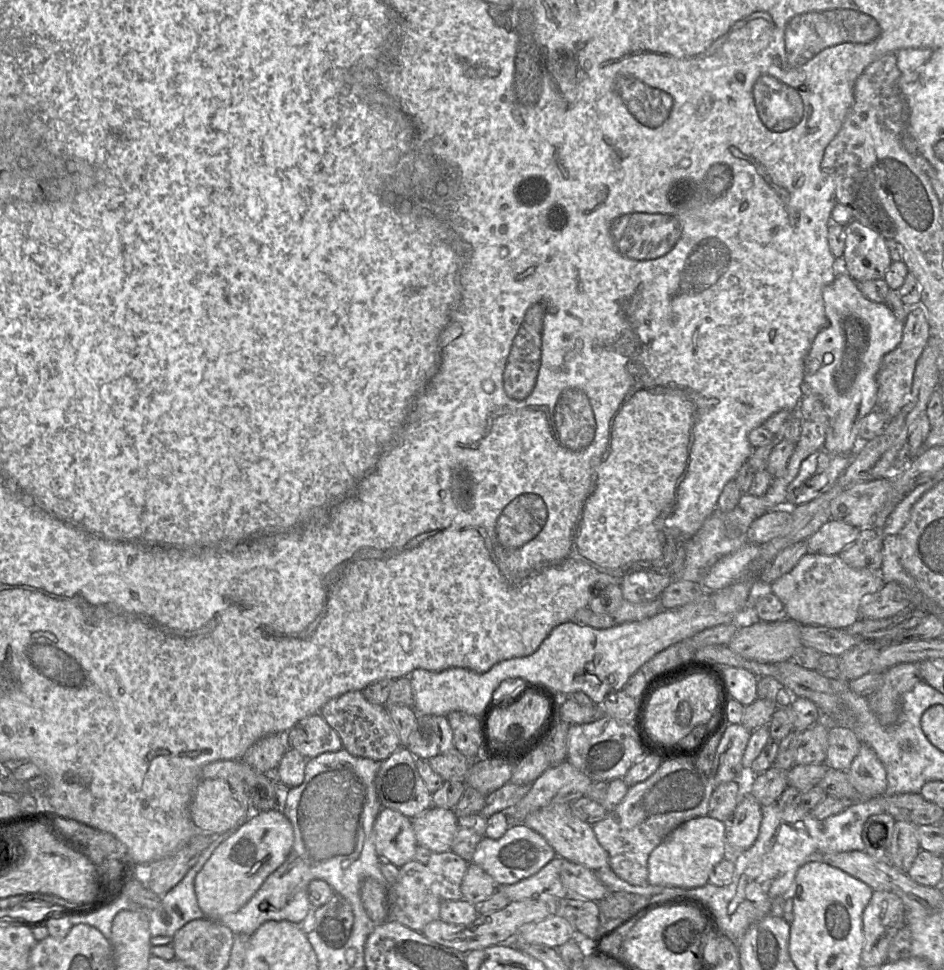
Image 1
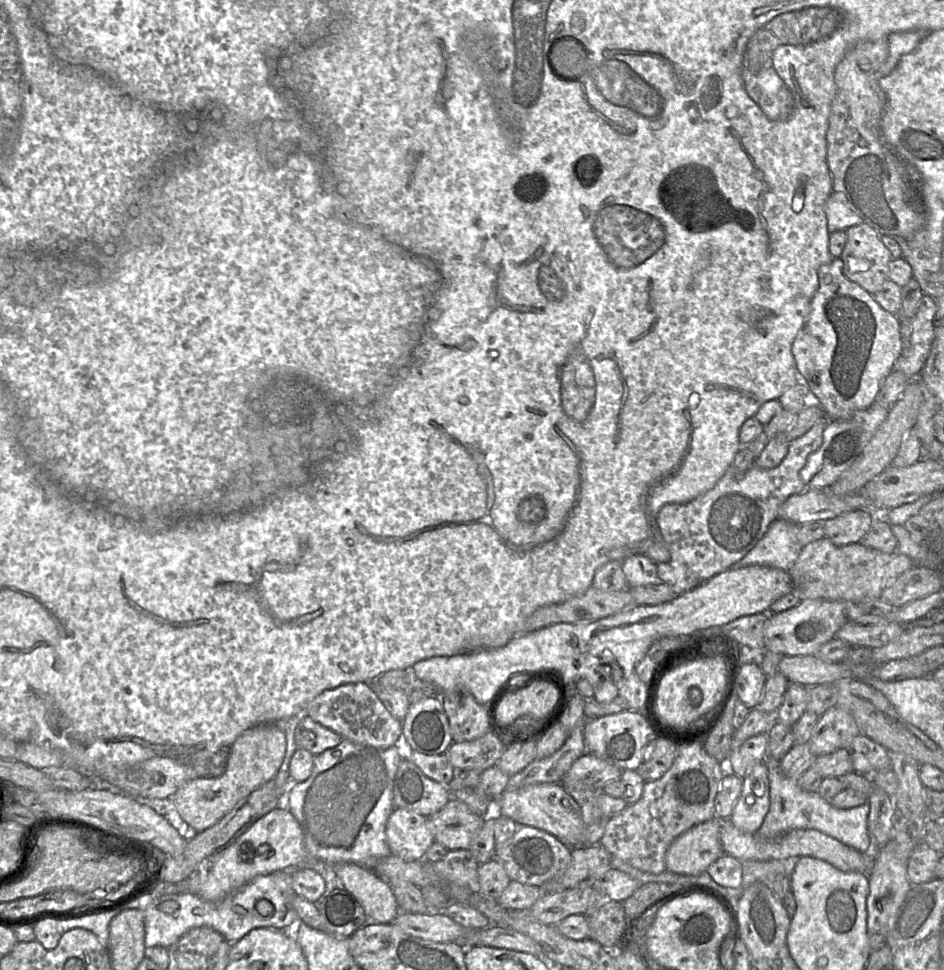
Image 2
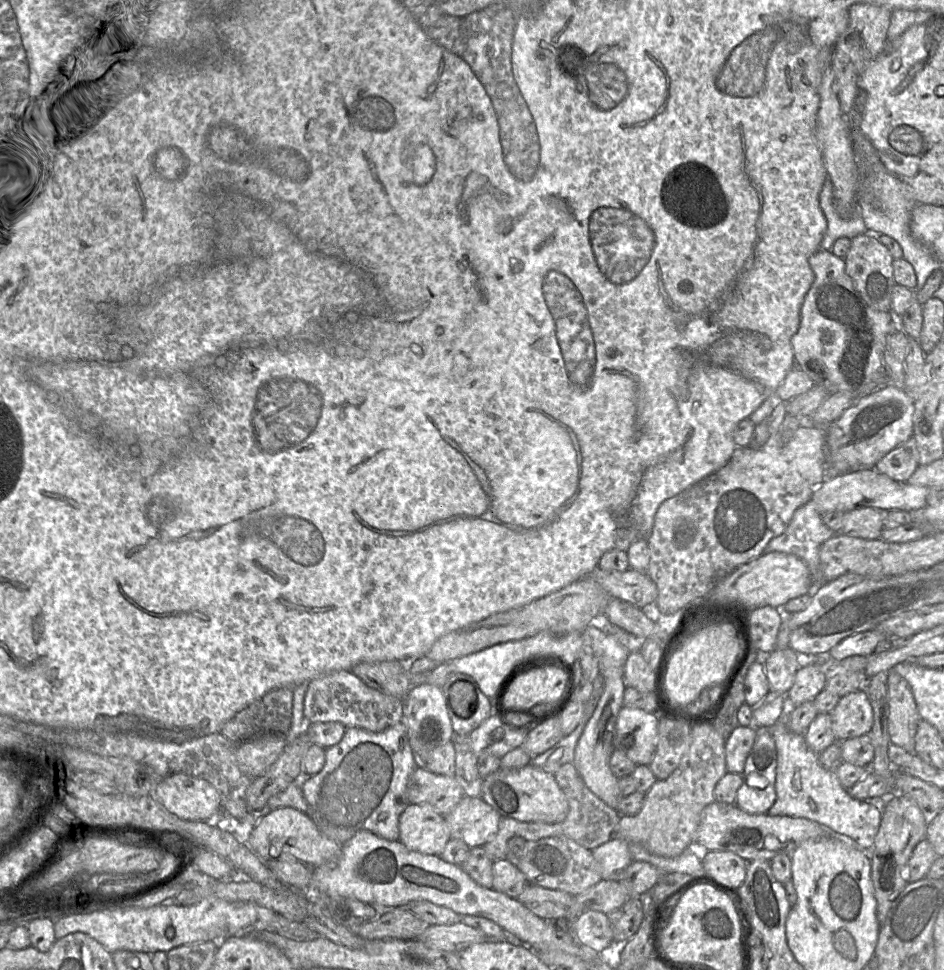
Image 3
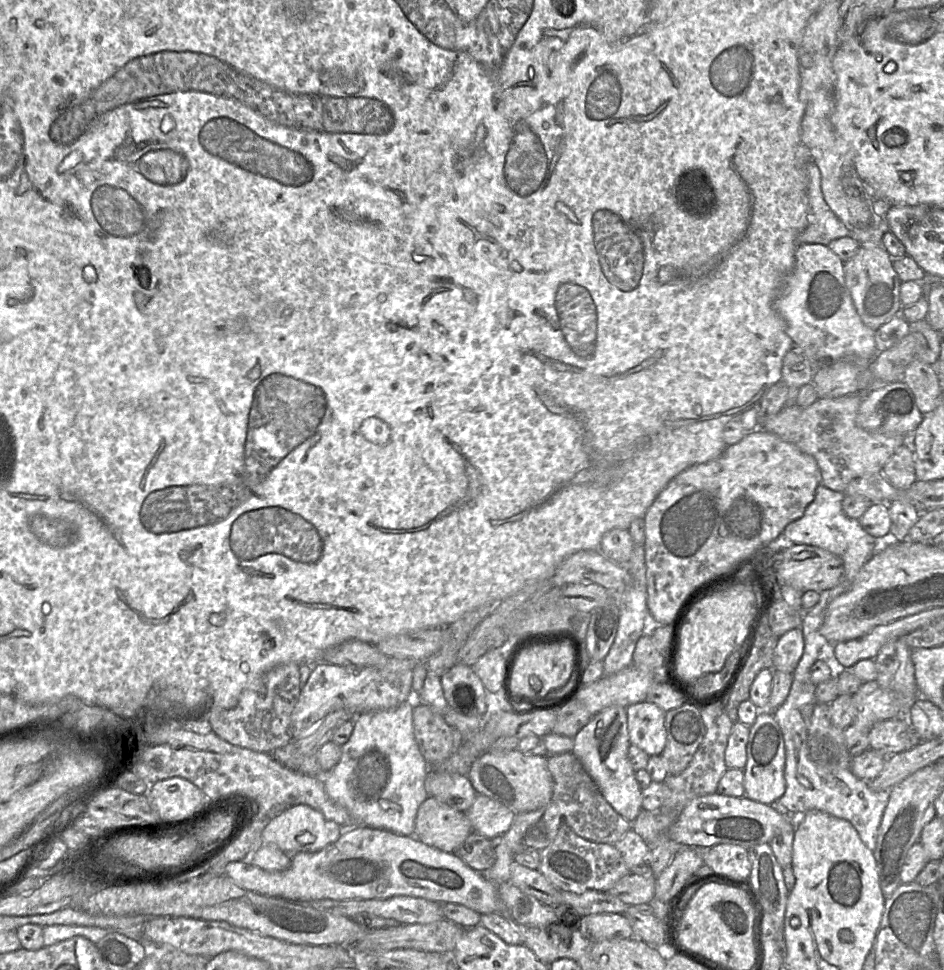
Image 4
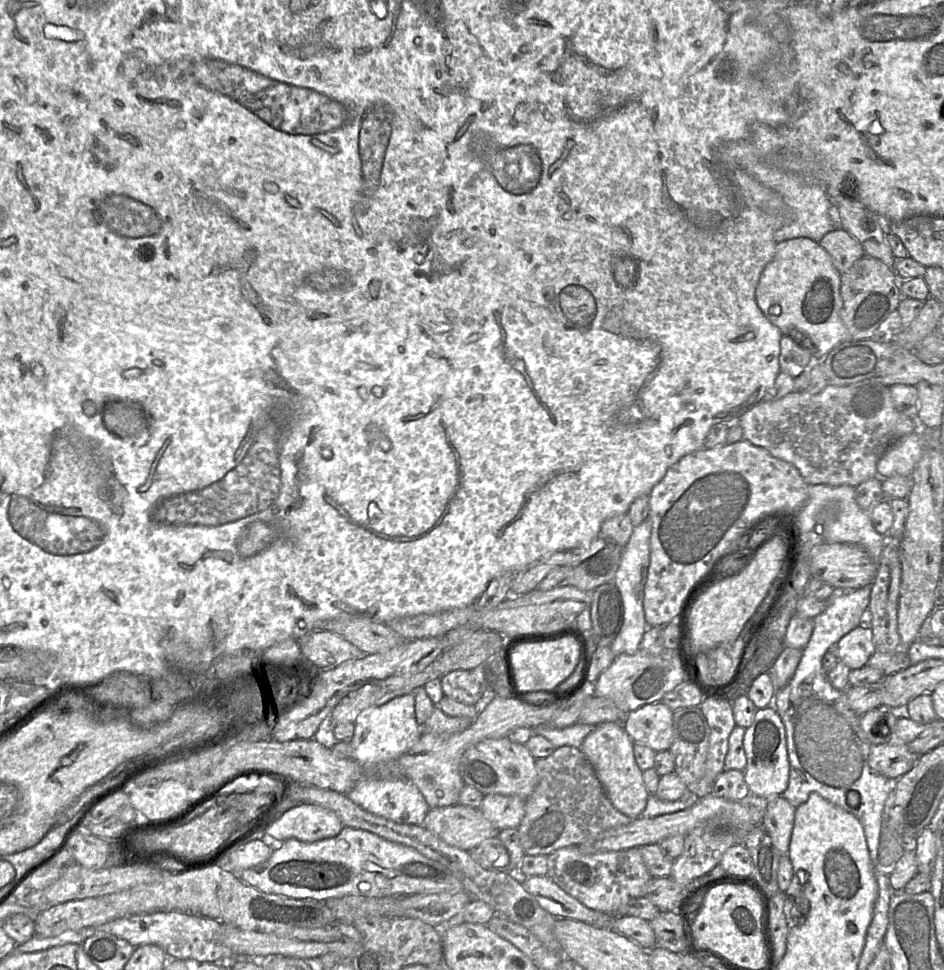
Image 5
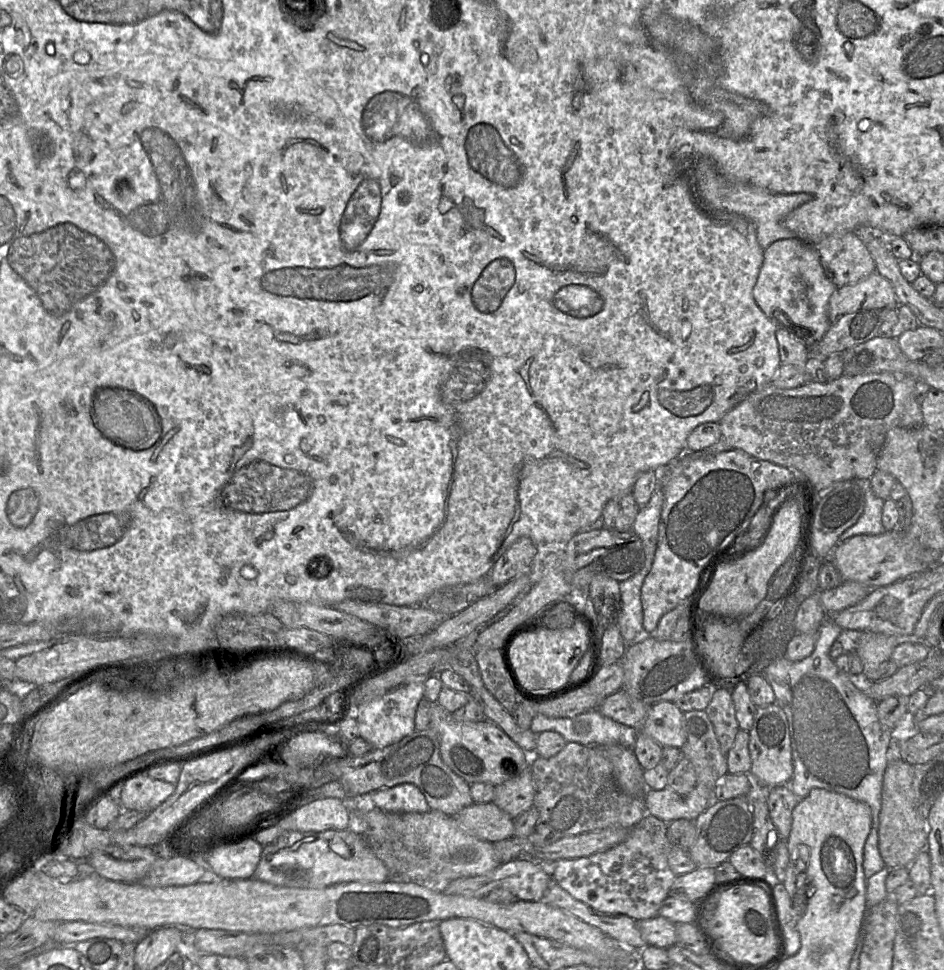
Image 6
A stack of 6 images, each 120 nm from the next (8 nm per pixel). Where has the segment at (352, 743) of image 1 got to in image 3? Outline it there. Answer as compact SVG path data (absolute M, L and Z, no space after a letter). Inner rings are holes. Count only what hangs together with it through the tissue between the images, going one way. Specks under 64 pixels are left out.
M340 670L308 683L303 712L306 723L340 722L346 728L381 732L403 720L404 702L368 687L351 671Z

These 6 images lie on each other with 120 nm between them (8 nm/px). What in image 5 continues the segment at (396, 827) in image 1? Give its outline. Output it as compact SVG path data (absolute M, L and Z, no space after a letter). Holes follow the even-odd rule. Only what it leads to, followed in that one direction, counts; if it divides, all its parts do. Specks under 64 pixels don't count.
M460 804L429 808L423 826L448 845L467 852L498 834L479 809Z

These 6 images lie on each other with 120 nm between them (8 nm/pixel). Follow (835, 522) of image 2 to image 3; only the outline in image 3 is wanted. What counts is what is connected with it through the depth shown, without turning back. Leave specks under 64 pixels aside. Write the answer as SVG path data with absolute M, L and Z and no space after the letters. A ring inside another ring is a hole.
M860 507L844 512L842 527L836 533L863 539L879 539L883 528L884 512L873 507Z

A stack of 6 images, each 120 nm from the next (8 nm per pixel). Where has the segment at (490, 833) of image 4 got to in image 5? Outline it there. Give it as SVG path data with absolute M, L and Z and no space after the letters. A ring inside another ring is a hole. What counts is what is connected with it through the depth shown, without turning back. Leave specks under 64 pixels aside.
M487 794L478 809L500 831L519 827L525 814L525 802L526 799L516 795Z

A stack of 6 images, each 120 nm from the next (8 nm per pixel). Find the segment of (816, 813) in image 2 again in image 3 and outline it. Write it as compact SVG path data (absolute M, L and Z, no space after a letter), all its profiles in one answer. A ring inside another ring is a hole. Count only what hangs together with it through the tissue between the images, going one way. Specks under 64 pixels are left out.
M786 705L786 712L770 728L777 753L776 800L767 813L771 816L790 816L815 821L836 833L848 836L869 853L874 845L883 810L867 800L851 797L848 789L840 784L836 772L821 766L819 754L808 747L804 735L794 733L787 726L790 707L796 706Z

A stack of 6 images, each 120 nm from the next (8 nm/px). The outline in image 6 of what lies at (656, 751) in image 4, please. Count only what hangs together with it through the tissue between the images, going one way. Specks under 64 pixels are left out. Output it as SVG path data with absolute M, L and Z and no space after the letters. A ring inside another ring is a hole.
M659 701L649 706L646 721L638 732L649 736L662 747L680 749L686 740L683 712L673 701Z

